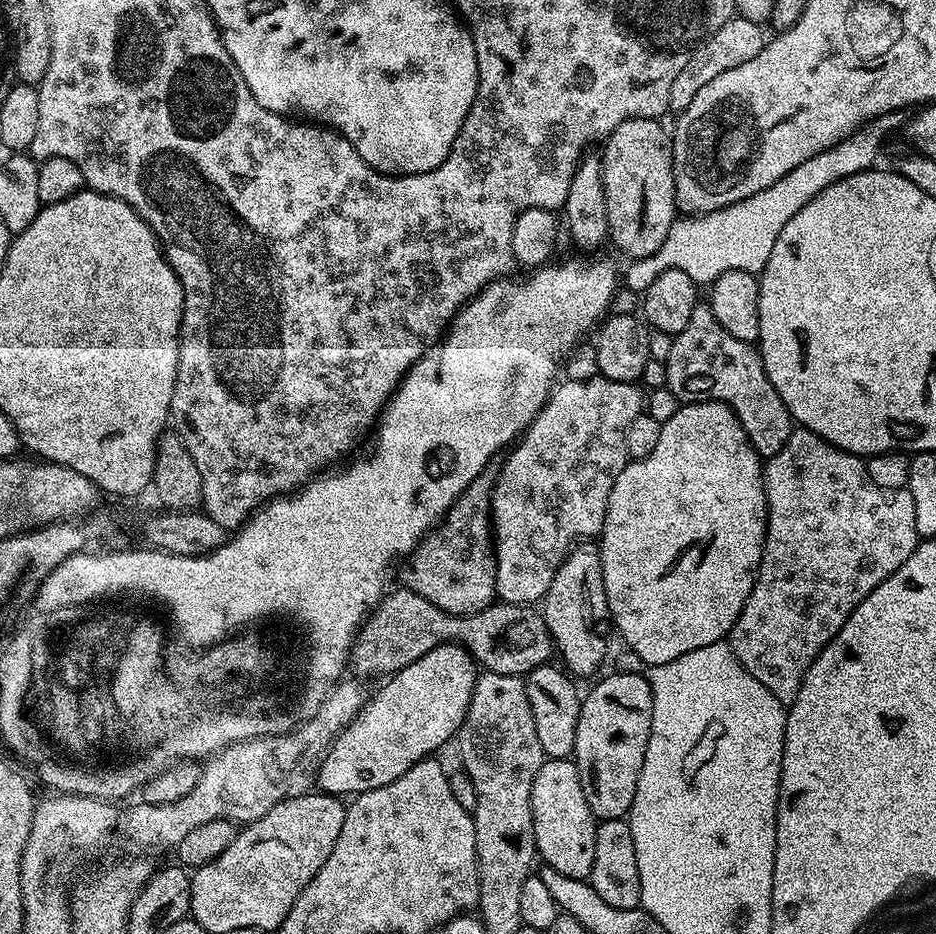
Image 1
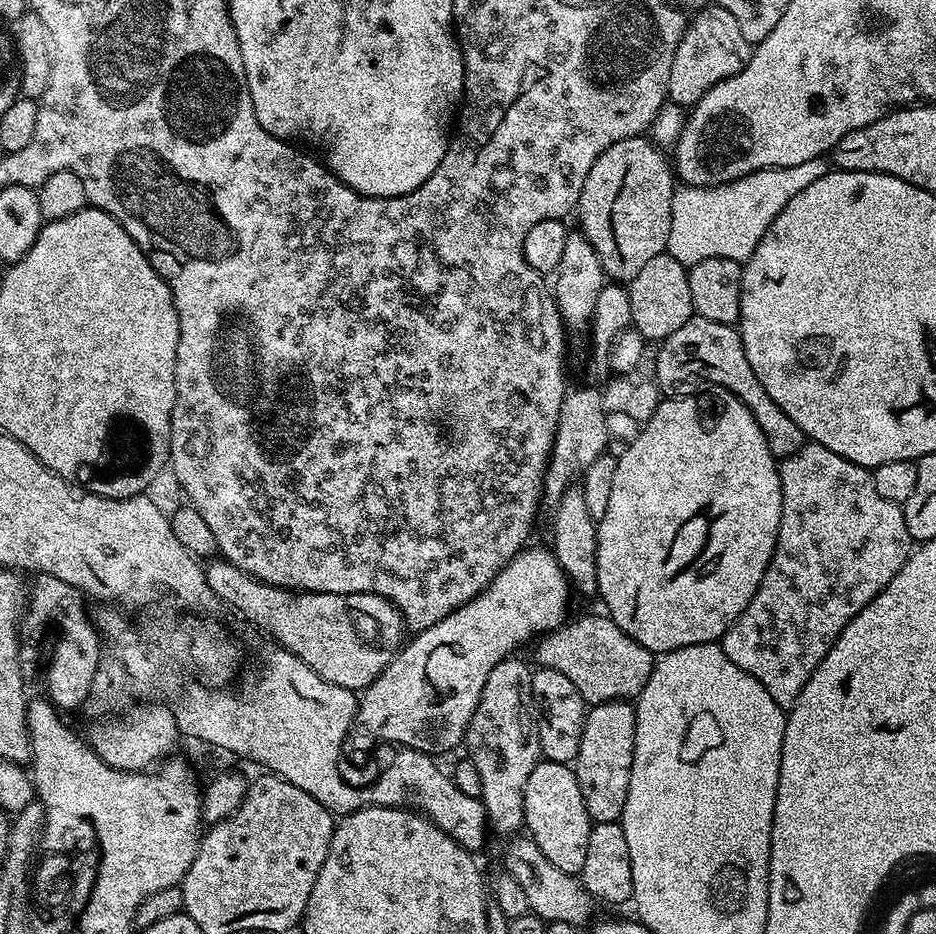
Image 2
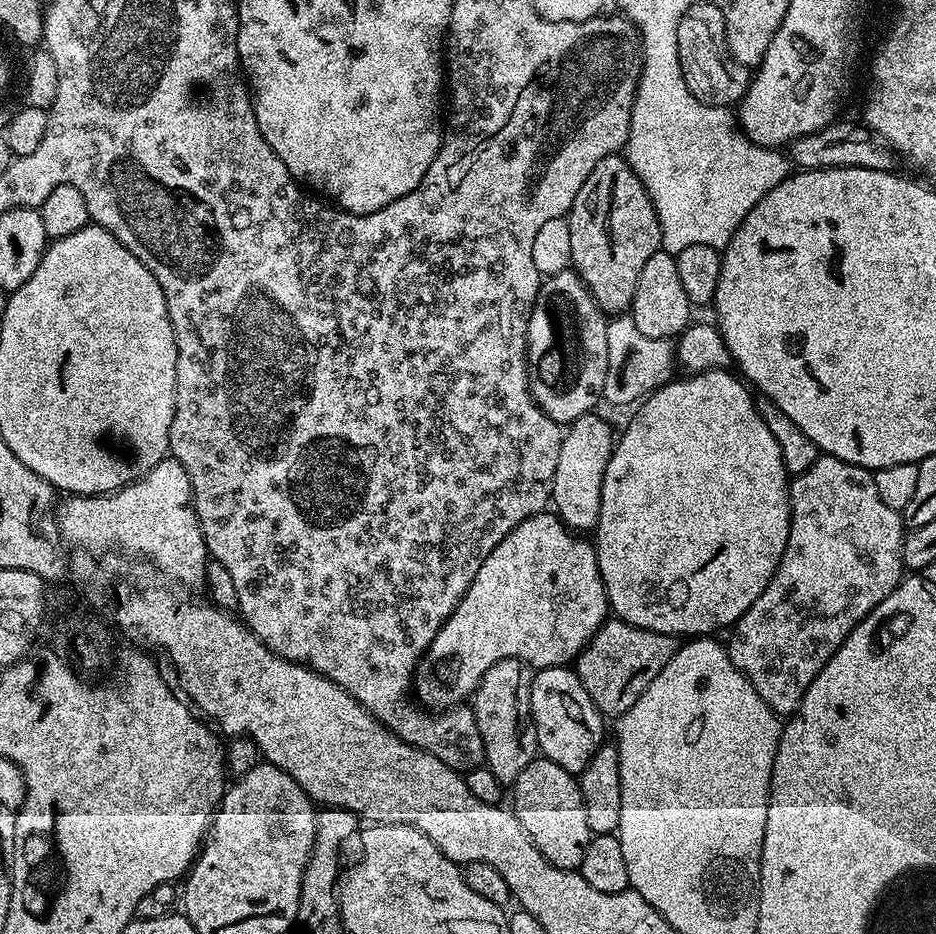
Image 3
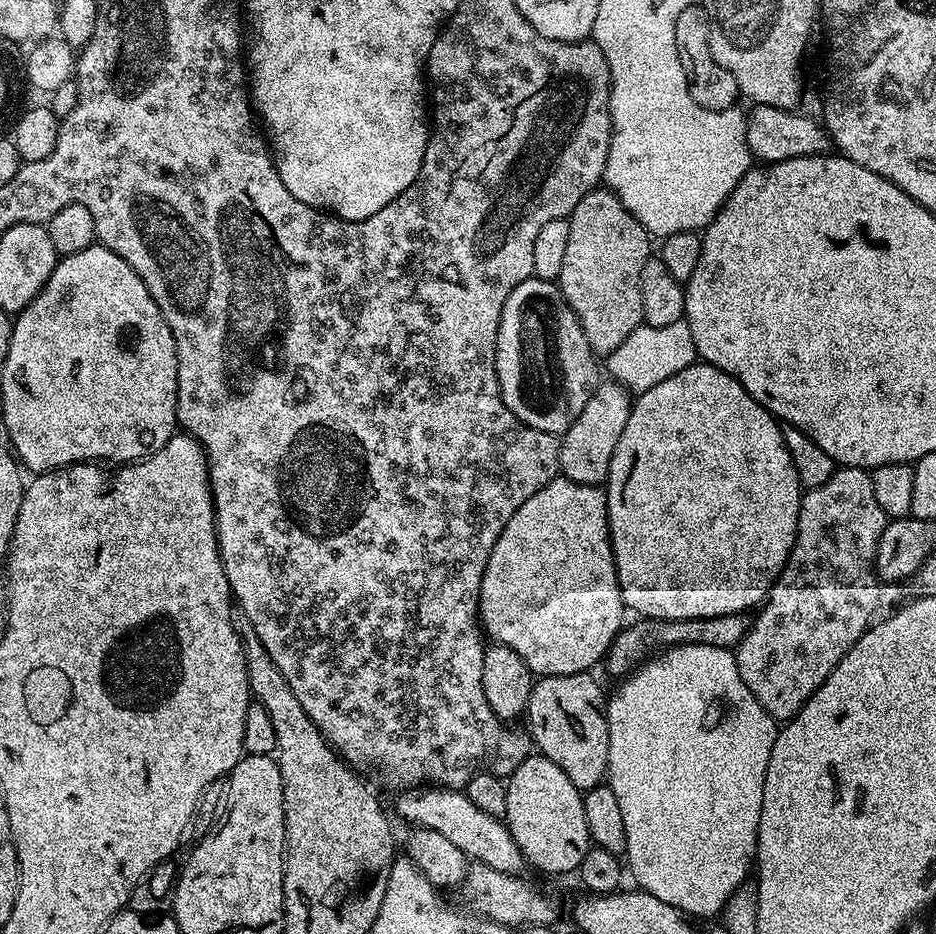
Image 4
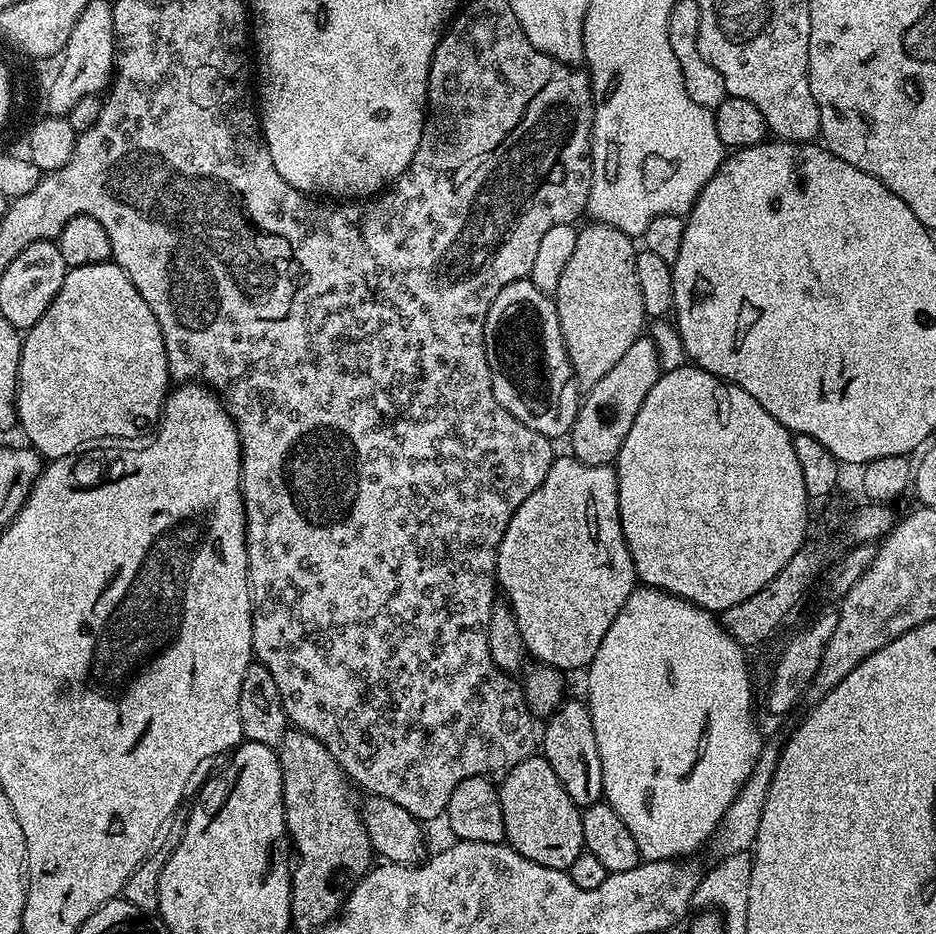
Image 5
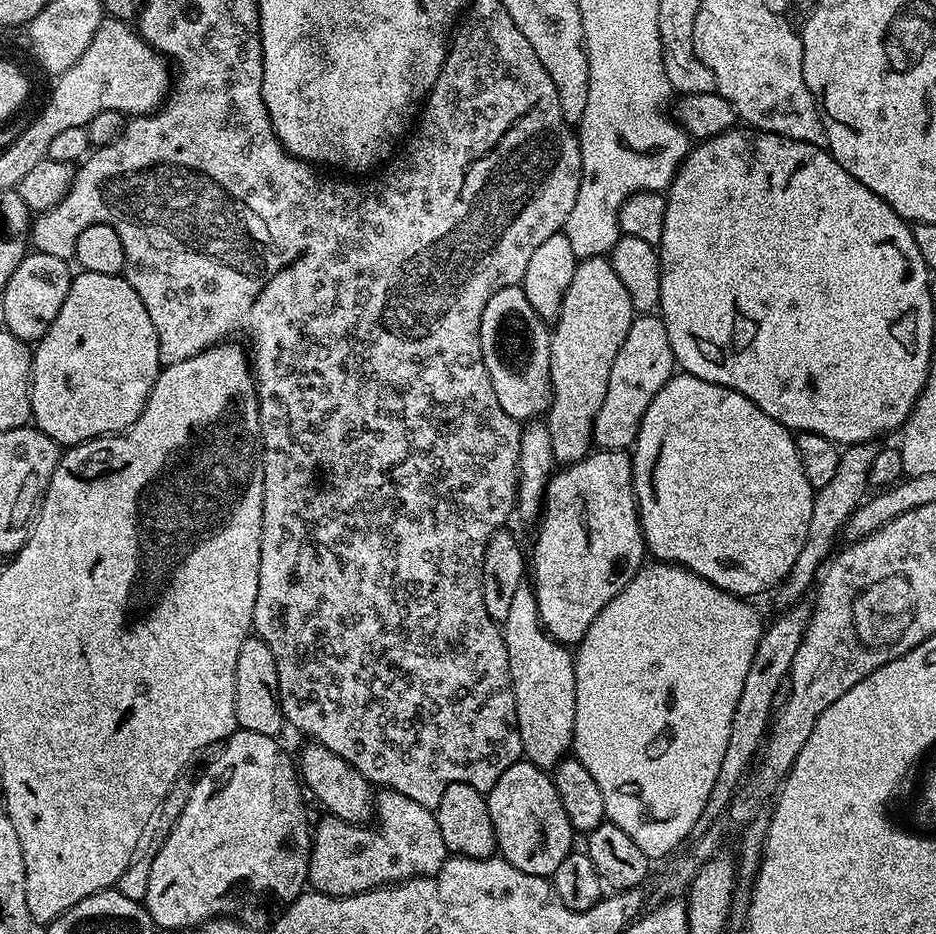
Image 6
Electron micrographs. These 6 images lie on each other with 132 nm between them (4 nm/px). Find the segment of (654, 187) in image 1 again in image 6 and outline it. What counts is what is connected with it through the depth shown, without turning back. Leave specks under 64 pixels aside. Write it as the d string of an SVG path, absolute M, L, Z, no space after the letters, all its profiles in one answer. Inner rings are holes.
M592 256L581 260L574 270L574 278L562 298L562 310L556 315L551 329L550 342L550 382L552 383L552 402L548 405L546 423L550 430L552 458L557 465L576 464L593 451L592 431L594 418L602 410L602 398L606 398L606 386L610 382L610 366L618 354L618 346L626 340L634 319L634 309L622 278L614 274L611 259L603 256Z

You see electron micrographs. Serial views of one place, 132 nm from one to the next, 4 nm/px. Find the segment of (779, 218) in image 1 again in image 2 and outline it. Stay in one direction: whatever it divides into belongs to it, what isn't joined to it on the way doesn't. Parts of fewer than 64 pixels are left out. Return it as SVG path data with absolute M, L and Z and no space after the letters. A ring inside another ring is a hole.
M827 159L802 162L798 166L767 168L746 174L729 184L713 188L677 187L672 195L670 214L670 238L667 252L679 264L691 266L702 262L702 258L730 258L741 262L762 242L762 234L778 218L782 206L794 198L794 194L806 190L810 182L818 182L830 171Z

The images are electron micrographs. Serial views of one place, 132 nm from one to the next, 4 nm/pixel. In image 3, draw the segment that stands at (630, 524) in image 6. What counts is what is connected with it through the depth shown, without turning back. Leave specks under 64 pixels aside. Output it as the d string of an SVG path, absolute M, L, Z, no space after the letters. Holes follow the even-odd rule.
M555 511L536 512L488 552L478 574L472 576L470 586L457 599L456 609L433 635L426 661L436 680L420 680L417 684L415 681L415 699L428 710L452 708L464 699L467 701L486 670L503 660L523 660L536 670L571 665L609 616L608 595L598 570L593 541L567 528Z

